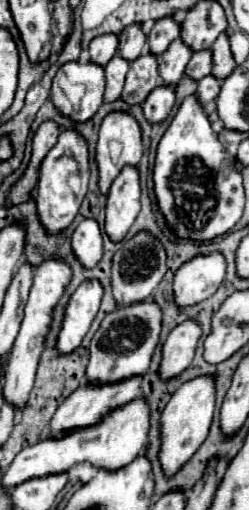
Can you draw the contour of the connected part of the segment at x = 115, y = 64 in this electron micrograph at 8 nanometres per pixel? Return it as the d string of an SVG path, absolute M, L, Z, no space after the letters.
M113 56L109 64L105 66L105 94L103 102L115 102L123 90L125 84L125 74L129 70L129 62L123 60L121 56Z

